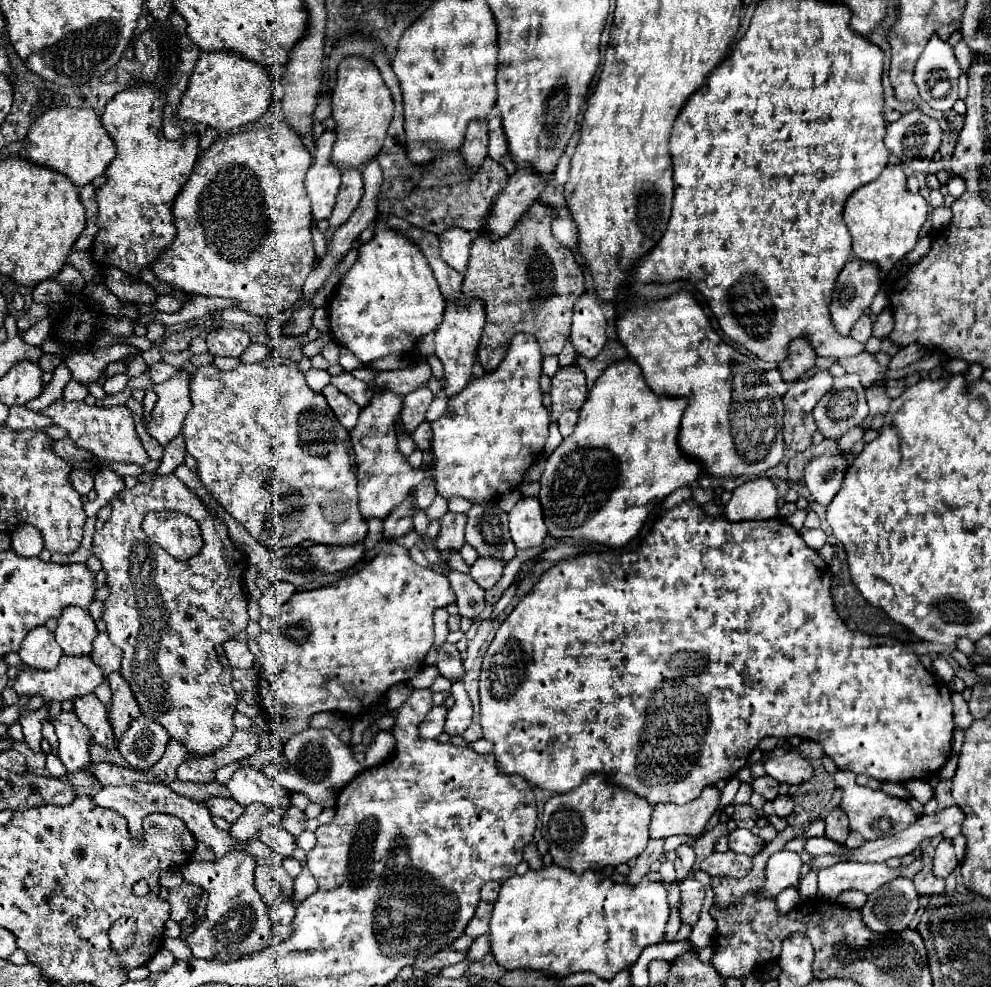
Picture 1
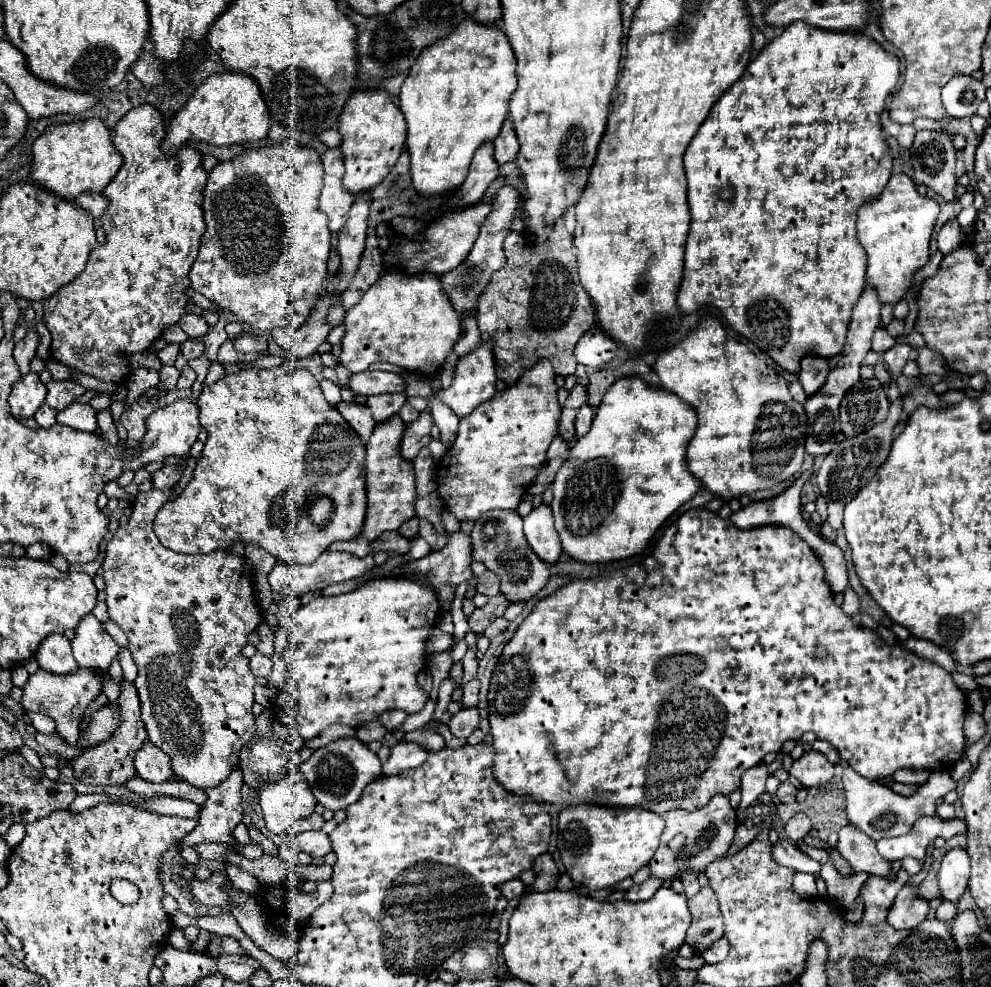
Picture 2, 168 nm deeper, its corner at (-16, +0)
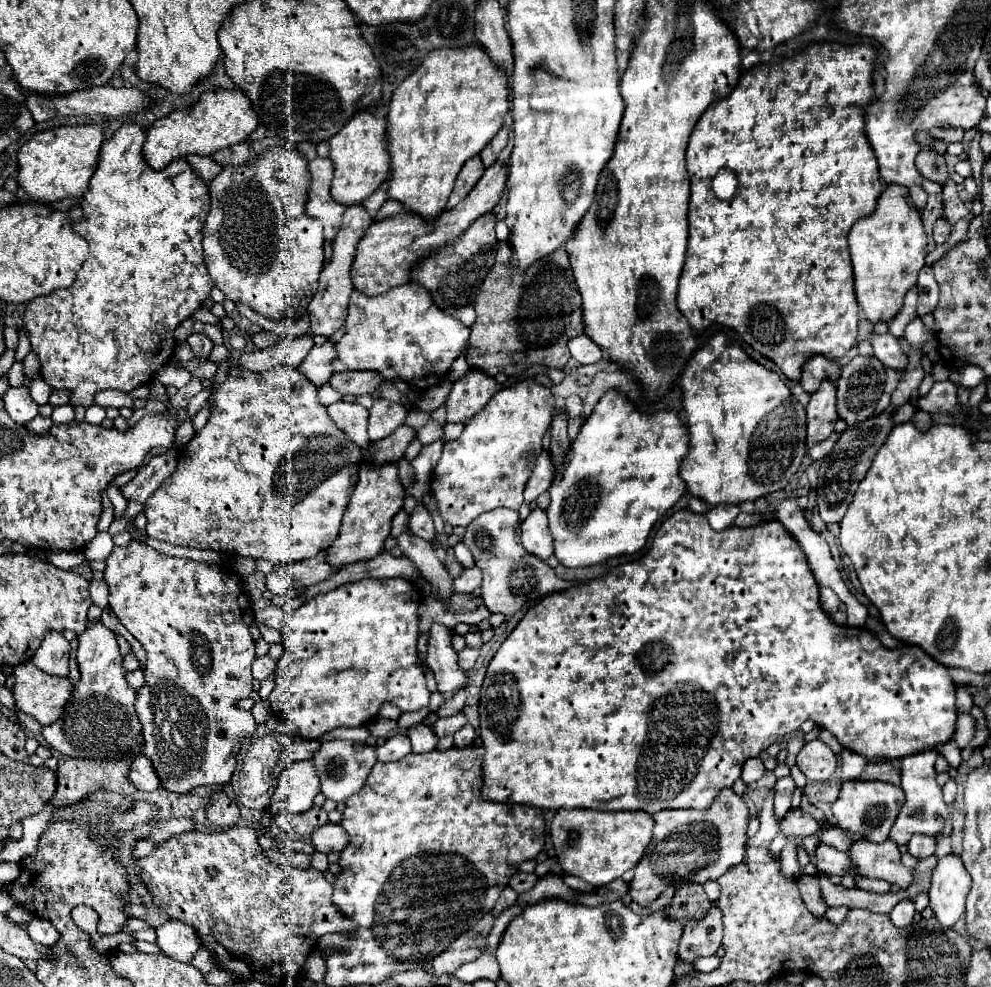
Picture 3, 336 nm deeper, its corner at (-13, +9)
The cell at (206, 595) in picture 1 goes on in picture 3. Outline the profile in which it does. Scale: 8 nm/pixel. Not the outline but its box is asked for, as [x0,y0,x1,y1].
[105,540,257,794]

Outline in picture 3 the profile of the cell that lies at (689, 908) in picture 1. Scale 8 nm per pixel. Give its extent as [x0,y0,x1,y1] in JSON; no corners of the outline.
[679,908,723,964]

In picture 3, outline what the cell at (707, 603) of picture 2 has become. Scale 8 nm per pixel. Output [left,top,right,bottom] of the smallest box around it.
[479,508,955,814]

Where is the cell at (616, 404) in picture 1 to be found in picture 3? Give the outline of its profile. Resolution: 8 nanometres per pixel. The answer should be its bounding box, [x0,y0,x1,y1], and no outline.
[547,392,689,568]

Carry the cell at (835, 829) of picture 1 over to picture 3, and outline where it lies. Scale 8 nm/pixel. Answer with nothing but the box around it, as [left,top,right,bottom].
[849,840,913,888]

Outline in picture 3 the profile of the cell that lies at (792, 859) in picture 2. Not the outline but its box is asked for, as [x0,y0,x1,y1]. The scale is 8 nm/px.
[815,844,857,878]

